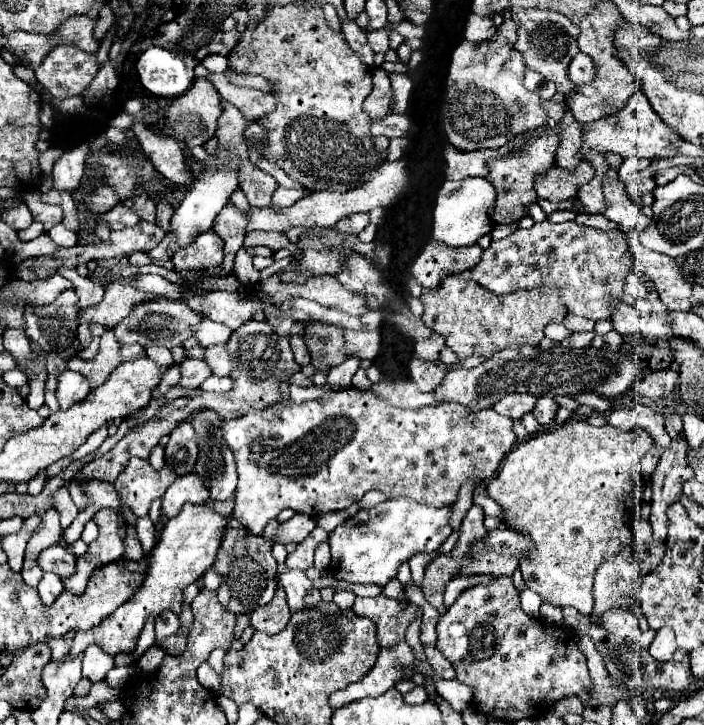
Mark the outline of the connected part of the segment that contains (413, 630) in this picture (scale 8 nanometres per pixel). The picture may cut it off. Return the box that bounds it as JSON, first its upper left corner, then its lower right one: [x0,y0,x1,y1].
[406,615,426,659]

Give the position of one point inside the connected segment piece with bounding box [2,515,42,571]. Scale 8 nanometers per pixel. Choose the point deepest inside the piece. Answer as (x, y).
(14, 546)

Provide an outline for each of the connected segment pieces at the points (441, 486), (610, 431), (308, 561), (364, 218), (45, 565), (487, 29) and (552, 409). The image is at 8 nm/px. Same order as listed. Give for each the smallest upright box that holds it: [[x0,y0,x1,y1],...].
[[222,387,516,535],[486,421,654,615],[286,527,330,569],[336,213,368,235],[38,545,76,577],[464,15,496,43],[532,395,558,425]]

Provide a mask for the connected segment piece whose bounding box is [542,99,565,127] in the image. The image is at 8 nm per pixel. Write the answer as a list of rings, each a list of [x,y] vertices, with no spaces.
[[[550,99],[542,102],[542,107],[546,107],[546,113],[550,117],[550,127],[556,125],[564,115],[563,103],[557,103]]]

